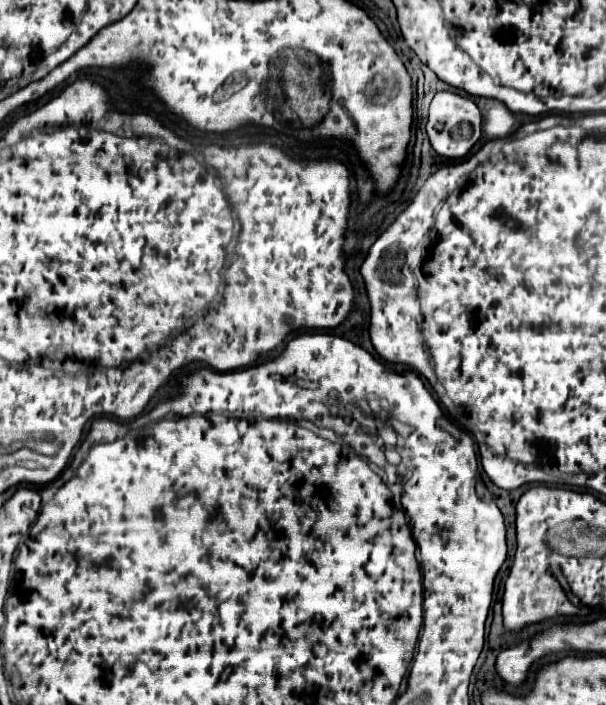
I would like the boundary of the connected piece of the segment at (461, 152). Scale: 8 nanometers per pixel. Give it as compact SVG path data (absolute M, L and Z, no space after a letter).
M451 91L437 93L429 107L427 135L429 135L433 149L439 155L449 157L449 159L461 159L471 151L471 147L481 137L481 111L469 97L463 97L463 95L451 93Z

